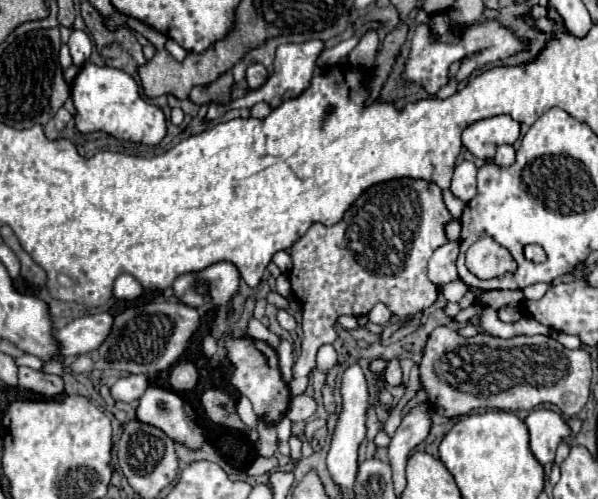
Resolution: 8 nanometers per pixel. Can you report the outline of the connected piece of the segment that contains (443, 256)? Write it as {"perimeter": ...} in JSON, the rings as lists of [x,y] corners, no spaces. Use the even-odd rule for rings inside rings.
{"perimeter":[[[448,242],[434,250],[430,256],[430,274],[428,278],[434,284],[446,284],[458,280],[456,274],[456,258],[458,258],[458,242]]]}

